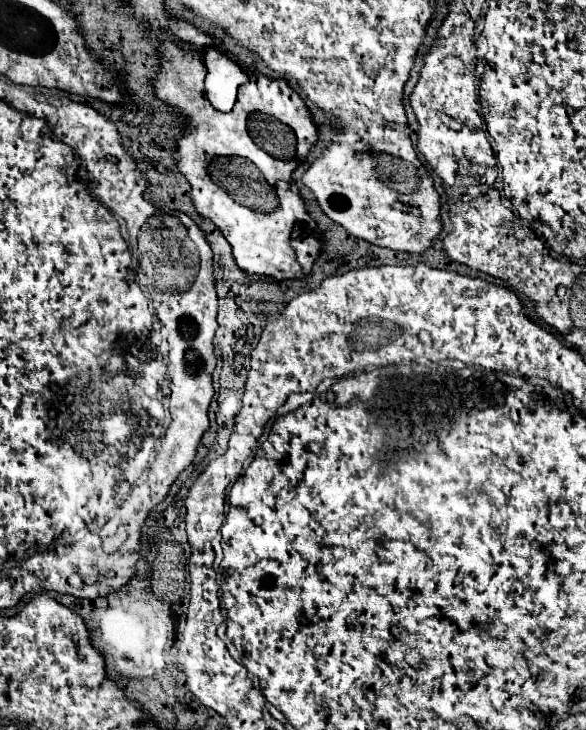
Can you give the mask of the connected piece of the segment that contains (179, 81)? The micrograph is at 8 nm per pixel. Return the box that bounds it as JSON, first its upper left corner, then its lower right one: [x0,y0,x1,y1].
[154,44,322,280]

